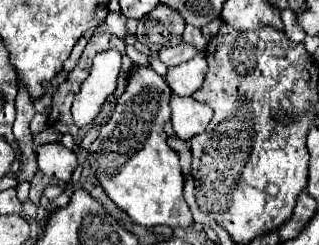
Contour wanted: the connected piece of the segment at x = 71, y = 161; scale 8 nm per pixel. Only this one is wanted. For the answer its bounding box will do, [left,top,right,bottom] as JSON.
[35,143,77,183]

